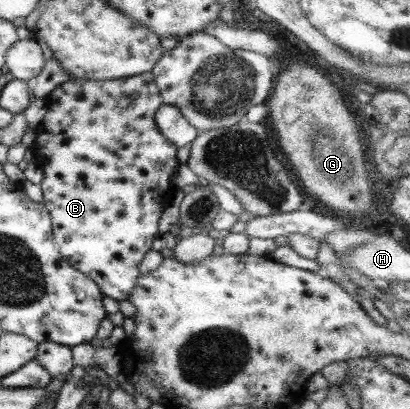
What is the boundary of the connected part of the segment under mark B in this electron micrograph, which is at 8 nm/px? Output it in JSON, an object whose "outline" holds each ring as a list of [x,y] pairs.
{"outline":[[[144,72],[143,74],[117,80],[67,80],[59,86],[55,86],[45,97],[45,102],[47,112],[43,115],[40,126],[36,129],[36,139],[31,150],[34,154],[32,159],[34,164],[38,165],[43,172],[39,185],[42,190],[43,206],[50,216],[52,241],[60,257],[69,266],[88,276],[97,285],[102,295],[109,296],[109,298],[116,301],[127,300],[139,275],[137,265],[143,255],[151,249],[151,241],[159,235],[157,233],[157,220],[159,220],[159,215],[164,208],[169,206],[168,202],[173,198],[175,188],[171,185],[169,178],[176,172],[179,165],[175,158],[177,148],[169,144],[155,127],[154,114],[161,104],[161,99],[153,75],[151,72]]]}

